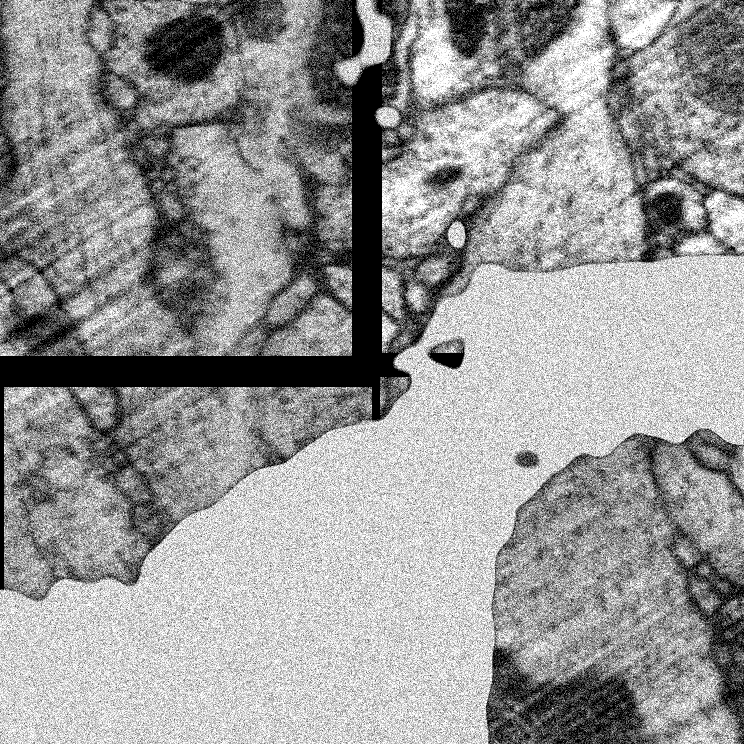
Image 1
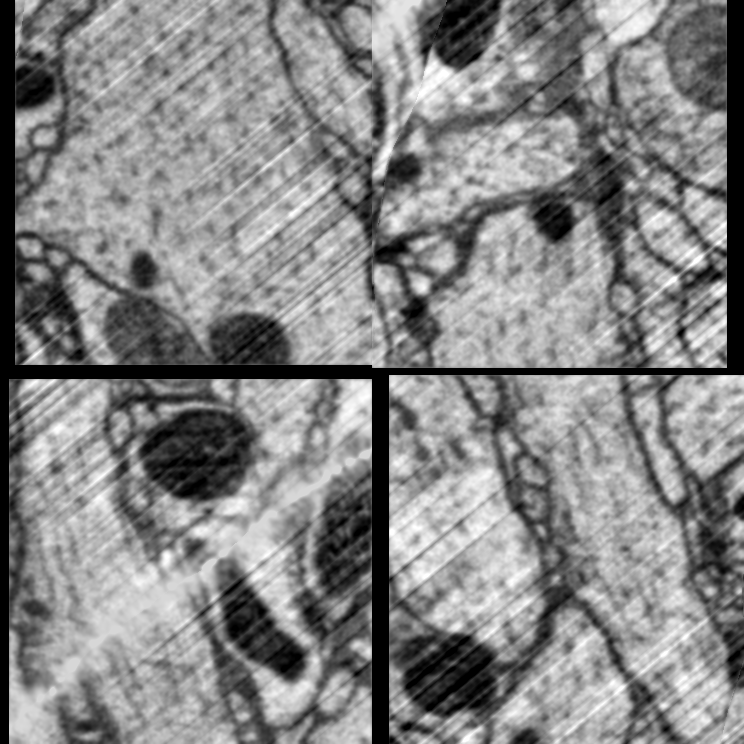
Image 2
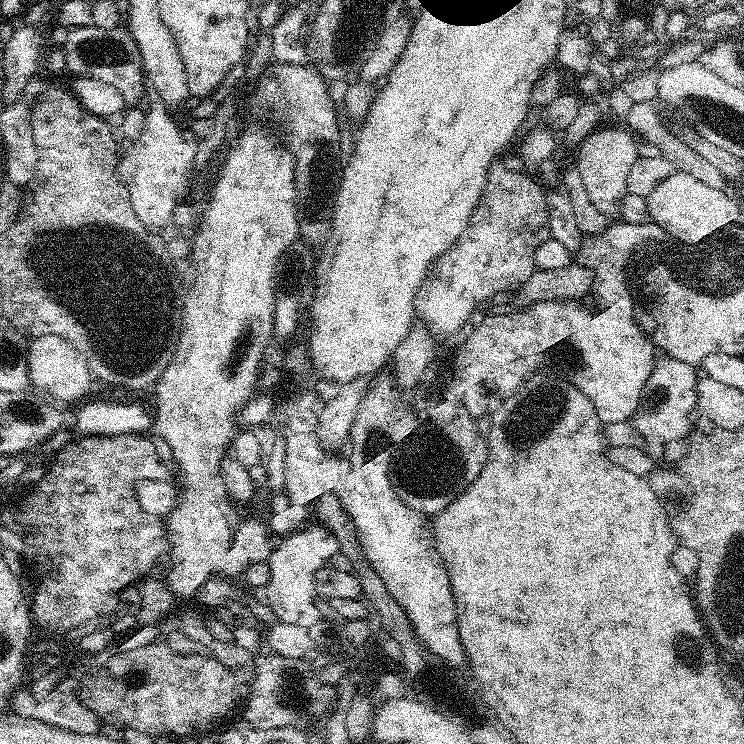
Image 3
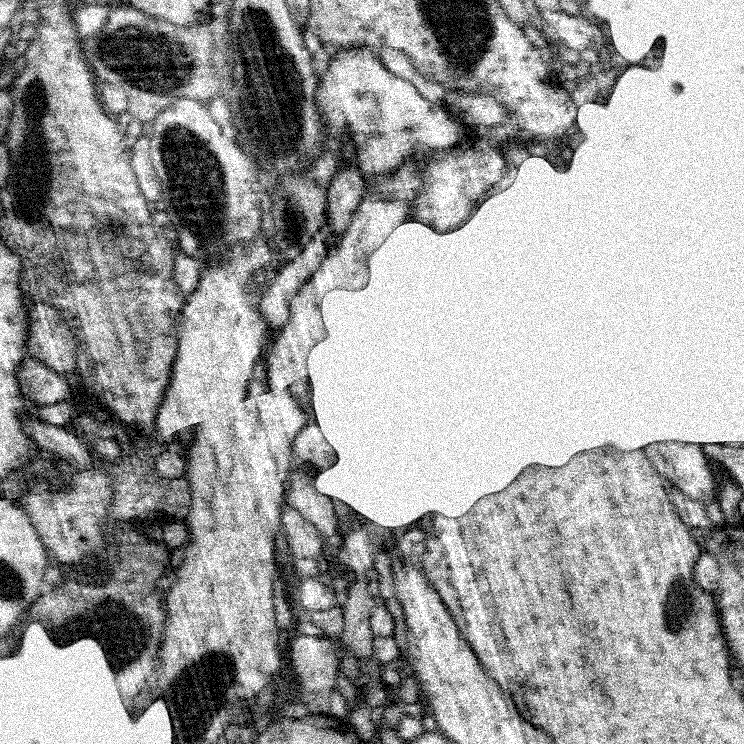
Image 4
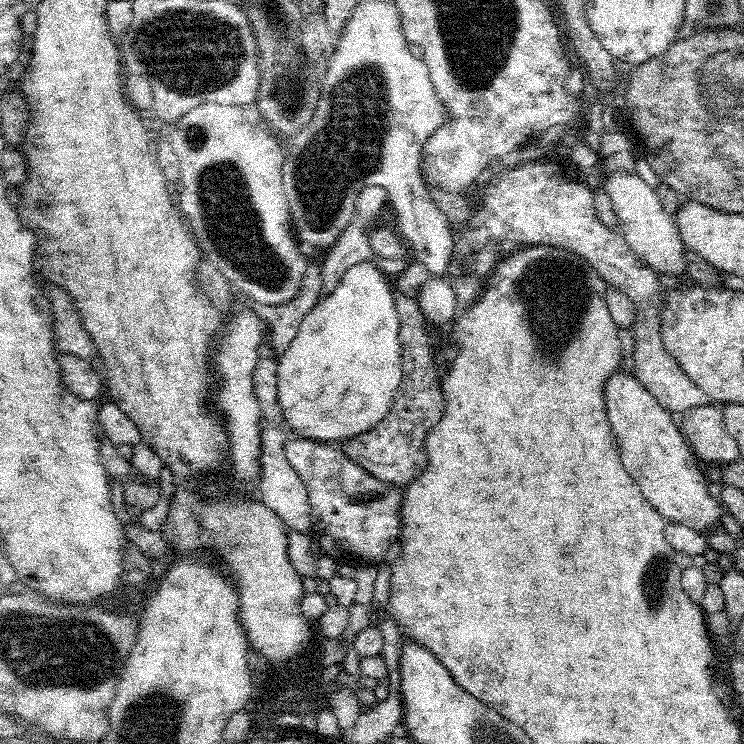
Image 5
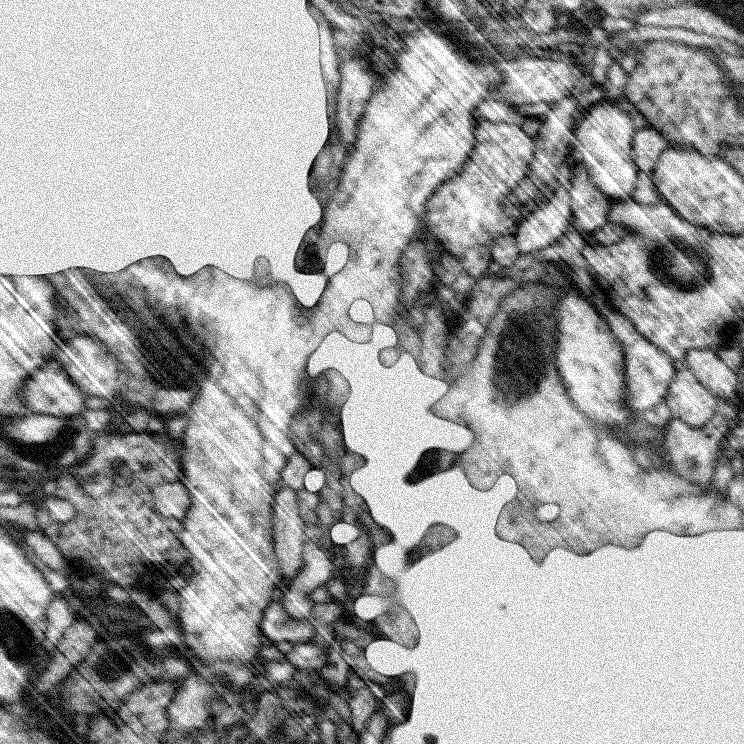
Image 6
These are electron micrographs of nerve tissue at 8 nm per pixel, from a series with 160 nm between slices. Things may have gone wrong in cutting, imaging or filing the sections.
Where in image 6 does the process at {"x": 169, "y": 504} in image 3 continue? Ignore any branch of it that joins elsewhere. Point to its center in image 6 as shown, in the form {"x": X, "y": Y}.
{"x": 173, "y": 500}

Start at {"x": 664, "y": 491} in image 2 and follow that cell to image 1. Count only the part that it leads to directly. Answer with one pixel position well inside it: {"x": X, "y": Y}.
{"x": 224, "y": 200}

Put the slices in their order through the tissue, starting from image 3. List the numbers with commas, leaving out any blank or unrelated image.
3, 6, 4, 5, 2, 1

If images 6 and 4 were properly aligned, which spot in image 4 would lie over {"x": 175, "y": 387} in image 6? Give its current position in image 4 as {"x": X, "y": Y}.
{"x": 137, "y": 371}

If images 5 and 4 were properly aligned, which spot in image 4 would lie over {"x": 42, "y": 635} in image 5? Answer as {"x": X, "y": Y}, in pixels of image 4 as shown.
{"x": 63, "y": 627}

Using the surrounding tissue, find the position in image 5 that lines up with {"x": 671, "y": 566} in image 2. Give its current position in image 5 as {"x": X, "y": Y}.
{"x": 278, "y": 553}

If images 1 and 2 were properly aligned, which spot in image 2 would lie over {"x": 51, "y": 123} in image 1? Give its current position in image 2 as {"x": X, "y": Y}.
{"x": 69, "y": 530}

